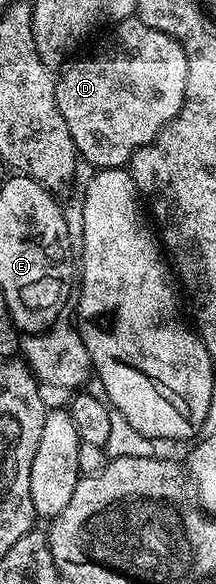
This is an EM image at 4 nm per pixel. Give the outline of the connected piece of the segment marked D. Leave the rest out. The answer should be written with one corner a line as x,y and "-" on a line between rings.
135,16
121,18
113,26
116,27
101,40
97,50
92,50
81,58
73,57
59,71
56,80
58,112
62,112
66,128
70,128
77,155
83,161
85,158
92,168
101,170
127,167
134,152
153,142
158,132
162,132
162,128
166,128
166,124
170,124
170,120
178,116
186,100
188,61
180,42
166,36
166,32
158,32
158,28
150,28
150,24

